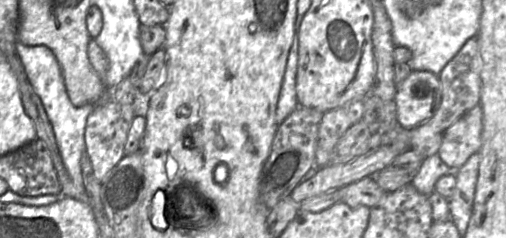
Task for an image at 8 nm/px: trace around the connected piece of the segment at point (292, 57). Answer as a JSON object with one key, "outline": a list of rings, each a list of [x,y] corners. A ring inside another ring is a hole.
{"outline":[[[295,31],[293,42],[289,50],[285,72],[282,79],[281,89],[275,111],[275,120],[279,126],[284,119],[296,108],[296,74],[298,62],[299,35]]]}

